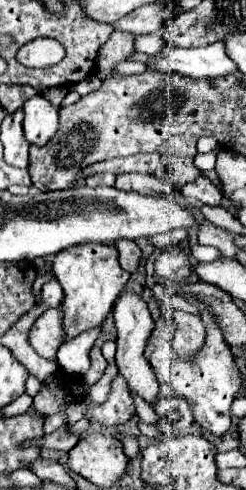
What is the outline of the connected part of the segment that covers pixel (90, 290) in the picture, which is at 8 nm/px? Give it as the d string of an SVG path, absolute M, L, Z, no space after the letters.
M83 243L73 245L71 249L63 249L59 255L53 257L53 273L65 289L61 309L65 313L67 339L79 335L81 331L101 325L131 277L119 265L119 251L113 245L105 243Z

